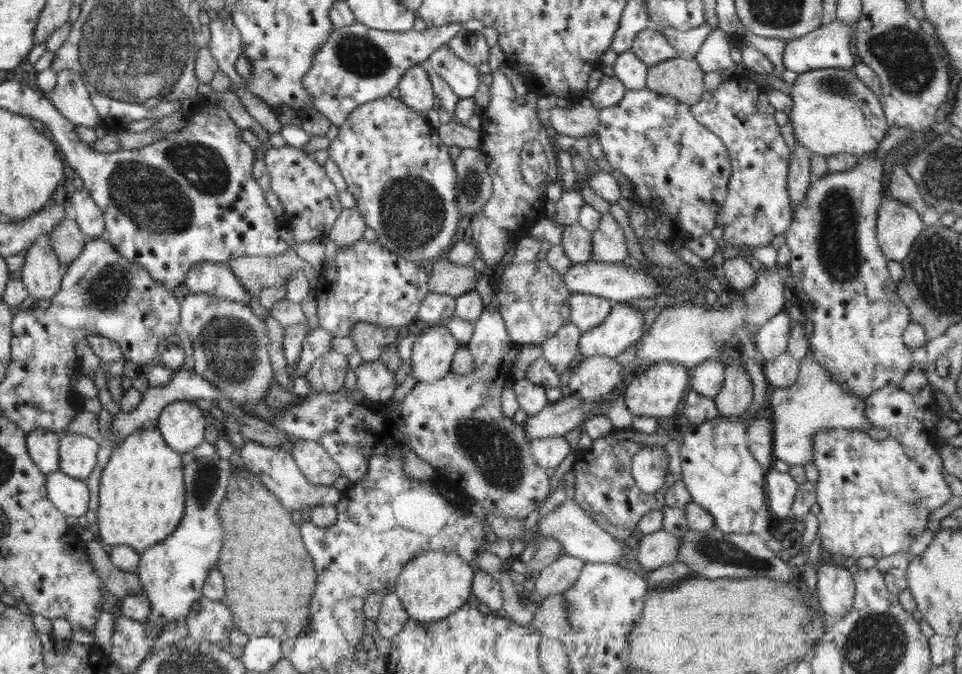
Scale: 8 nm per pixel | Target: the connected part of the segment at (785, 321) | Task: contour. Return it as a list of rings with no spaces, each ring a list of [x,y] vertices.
[[[783,311],[753,332],[752,340],[755,342],[761,363],[787,352],[788,339],[792,330],[791,320]]]

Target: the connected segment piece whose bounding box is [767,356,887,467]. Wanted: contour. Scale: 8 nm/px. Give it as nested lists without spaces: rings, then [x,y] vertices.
[[[804,357],[800,363],[797,381],[792,386],[786,388],[770,388],[768,393],[767,406],[772,408],[772,422],[774,422],[773,433],[773,456],[775,460],[782,460],[791,466],[804,466],[813,462],[814,452],[812,452],[813,436],[819,430],[827,429],[860,429],[866,431],[874,441],[882,440],[887,437],[887,431],[874,426],[865,415],[865,401],[847,392],[837,382],[833,381],[830,373],[818,364],[814,358]]]

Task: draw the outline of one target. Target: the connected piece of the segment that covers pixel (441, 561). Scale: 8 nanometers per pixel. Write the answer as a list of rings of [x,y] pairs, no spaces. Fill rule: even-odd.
[[[427,550],[407,562],[396,579],[394,593],[409,618],[416,622],[436,622],[456,612],[471,594],[475,569],[456,553]]]

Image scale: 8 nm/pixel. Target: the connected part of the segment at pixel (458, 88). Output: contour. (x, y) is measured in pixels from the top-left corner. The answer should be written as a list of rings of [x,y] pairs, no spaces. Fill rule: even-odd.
[[[447,44],[435,50],[427,61],[431,64],[432,70],[450,85],[460,99],[476,94],[482,80],[478,76],[478,67],[456,56]]]

